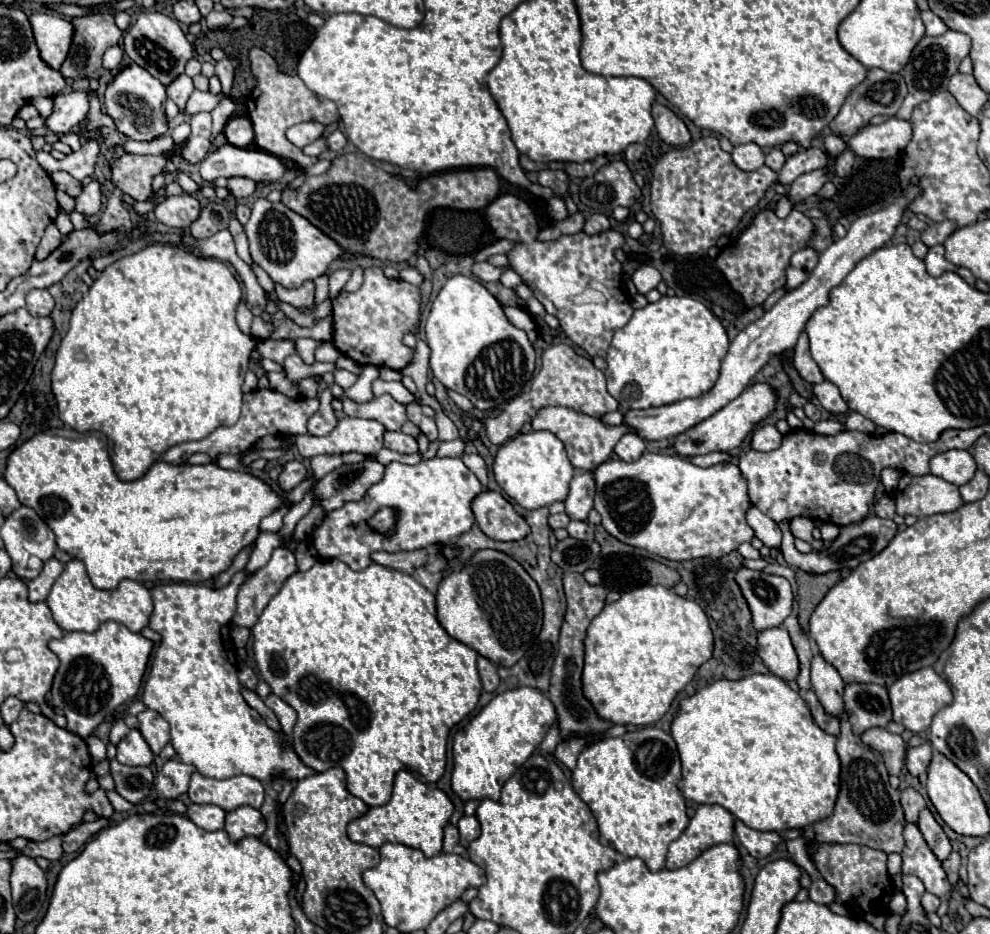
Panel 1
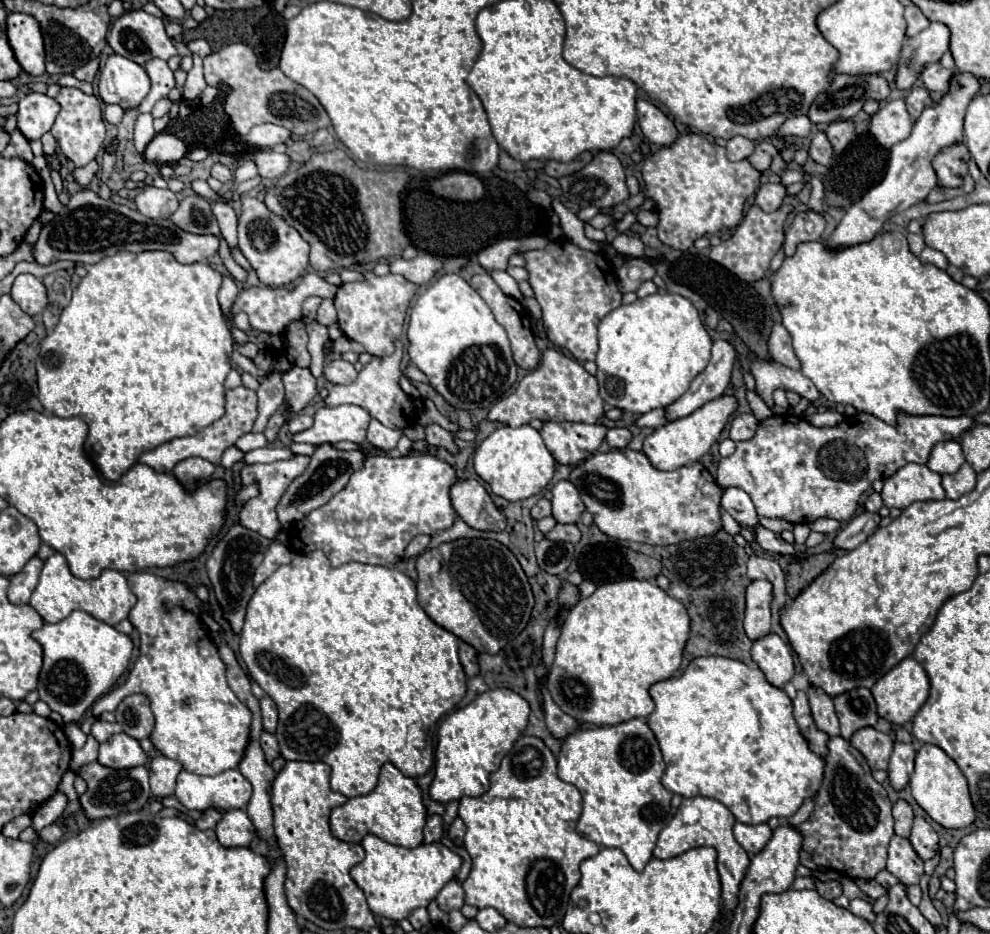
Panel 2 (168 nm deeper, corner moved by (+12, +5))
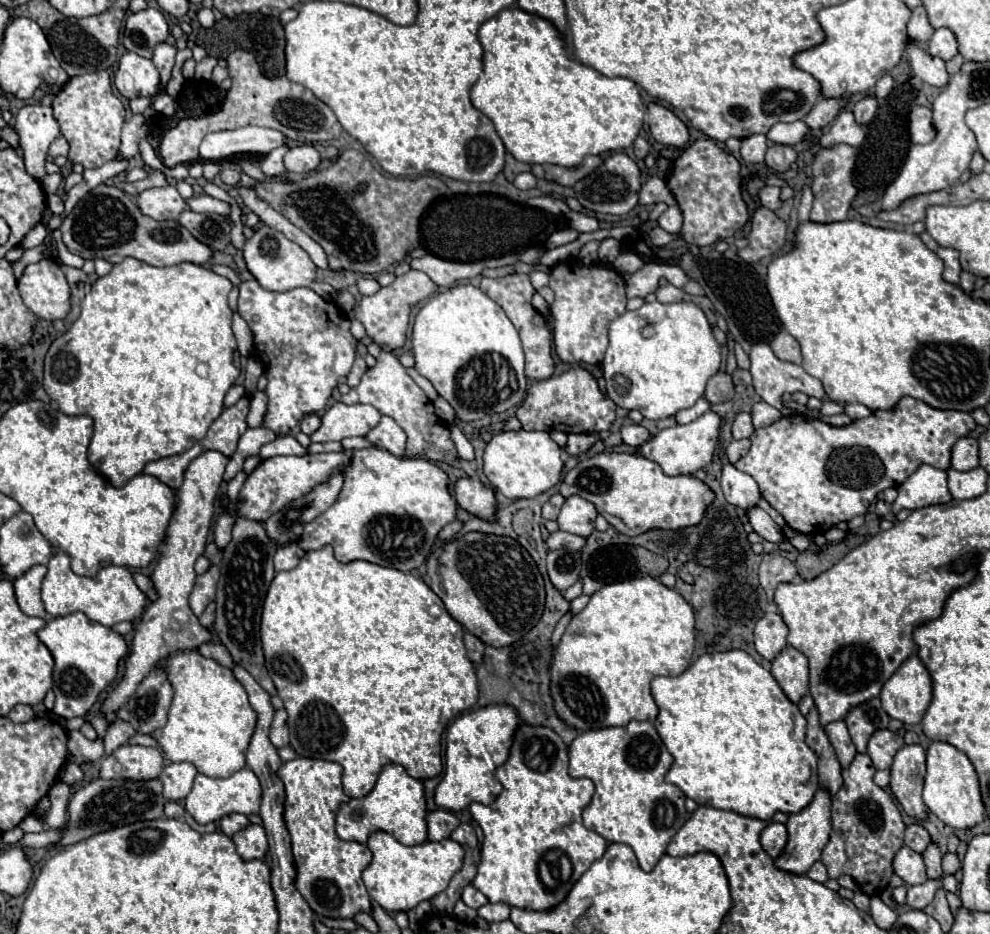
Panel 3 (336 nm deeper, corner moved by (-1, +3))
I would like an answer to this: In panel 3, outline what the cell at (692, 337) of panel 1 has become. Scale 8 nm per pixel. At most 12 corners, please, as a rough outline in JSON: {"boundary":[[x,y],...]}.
{"boundary":[[695,303],[611,323],[607,395],[663,419],[695,405],[721,347]]}

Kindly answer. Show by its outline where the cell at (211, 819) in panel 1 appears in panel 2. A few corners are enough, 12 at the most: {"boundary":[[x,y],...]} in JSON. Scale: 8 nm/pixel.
{"boundary":[[216,809],[202,811],[198,829],[214,829],[222,817]]}

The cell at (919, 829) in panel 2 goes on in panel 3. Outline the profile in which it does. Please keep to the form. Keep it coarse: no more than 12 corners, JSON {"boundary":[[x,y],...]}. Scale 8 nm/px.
{"boundary":[[935,843],[923,853],[929,879],[943,877],[941,851]]}

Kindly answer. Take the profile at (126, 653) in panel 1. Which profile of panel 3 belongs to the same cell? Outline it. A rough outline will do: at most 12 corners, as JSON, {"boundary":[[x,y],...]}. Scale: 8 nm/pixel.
{"boundary":[[83,613],[37,633],[55,659],[53,713],[85,715],[125,639]]}

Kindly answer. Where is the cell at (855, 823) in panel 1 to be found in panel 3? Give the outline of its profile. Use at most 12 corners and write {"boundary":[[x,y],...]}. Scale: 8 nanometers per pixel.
{"boundary":[[857,755],[831,801],[821,863],[879,895],[905,823]]}

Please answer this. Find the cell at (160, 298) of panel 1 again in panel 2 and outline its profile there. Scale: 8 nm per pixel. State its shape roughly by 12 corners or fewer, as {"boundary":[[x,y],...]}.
{"boundary":[[120,251],[40,343],[106,479],[224,415],[222,275]]}

